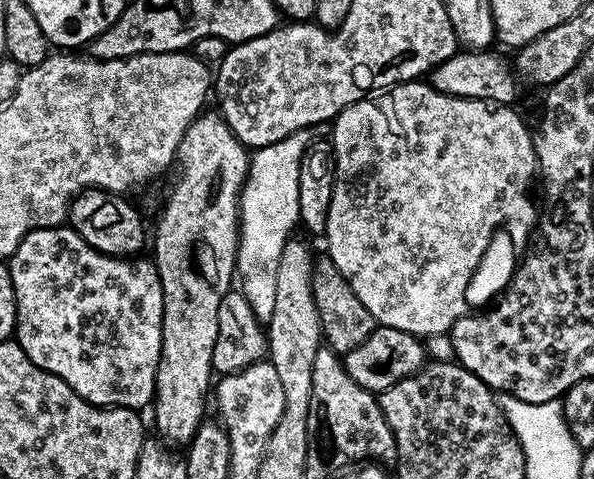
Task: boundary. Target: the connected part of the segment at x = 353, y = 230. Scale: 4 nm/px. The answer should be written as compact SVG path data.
M426 81L395 83L393 87L356 101L345 107L334 120L334 188L332 189L332 205L328 205L328 225L324 242L330 252L328 258L336 265L336 269L348 281L352 293L360 297L360 305L372 313L375 324L379 327L404 329L404 333L412 333L419 337L426 335L445 336L450 326L461 315L467 314L468 306L465 294L472 275L476 273L485 250L495 231L499 230L509 219L518 215L518 210L526 203L526 182L535 178L538 162L534 152L534 141L531 128L514 112L510 105L488 104L483 99L461 99L440 93Z

